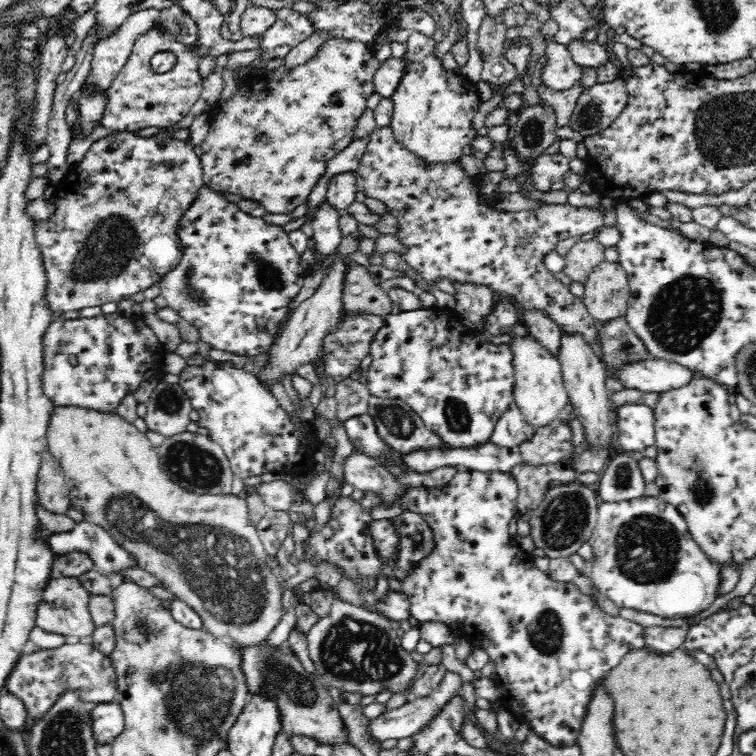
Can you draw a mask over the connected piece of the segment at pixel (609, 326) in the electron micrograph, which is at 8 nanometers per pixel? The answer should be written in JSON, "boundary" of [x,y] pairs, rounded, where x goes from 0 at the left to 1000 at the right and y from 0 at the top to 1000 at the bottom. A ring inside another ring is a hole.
{"boundary":[[[827,421],[795,429],[792,446],[796,455],[795,472],[803,484],[820,481],[825,476],[841,476],[843,472],[858,471],[852,454],[833,434]]]}

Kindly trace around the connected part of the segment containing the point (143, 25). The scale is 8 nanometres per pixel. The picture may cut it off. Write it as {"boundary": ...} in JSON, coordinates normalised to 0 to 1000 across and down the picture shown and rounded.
{"boundary":[[[208,11],[179,16],[143,56],[138,53],[138,58],[127,63],[120,95],[132,112],[146,115],[173,77],[180,56],[209,34],[212,21]]]}

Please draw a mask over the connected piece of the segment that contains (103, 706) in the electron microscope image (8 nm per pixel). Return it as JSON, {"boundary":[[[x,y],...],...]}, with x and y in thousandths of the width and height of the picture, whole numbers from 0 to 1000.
{"boundary":[[[153,926],[126,933],[116,951],[119,970],[131,984],[147,983],[164,966],[164,946]]]}

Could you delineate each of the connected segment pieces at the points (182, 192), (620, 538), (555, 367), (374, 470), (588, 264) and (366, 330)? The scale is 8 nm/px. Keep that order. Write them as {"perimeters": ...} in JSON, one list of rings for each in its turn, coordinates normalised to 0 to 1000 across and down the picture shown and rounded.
{"perimeters":[[[[149,173],[148,177],[123,188],[111,210],[97,221],[93,233],[74,243],[63,257],[63,261],[74,269],[77,275],[73,290],[49,294],[50,316],[53,328],[57,329],[58,349],[65,370],[62,397],[65,402],[69,402],[71,415],[81,418],[90,411],[106,411],[108,407],[116,407],[116,405],[135,405],[140,399],[156,401],[165,390],[173,392],[180,386],[189,385],[196,378],[206,376],[217,361],[225,360],[239,339],[238,319],[233,312],[239,288],[238,282],[254,270],[255,261],[259,259],[259,254],[266,245],[270,245],[266,209],[259,204],[257,192],[251,189],[251,185],[237,185],[233,181],[209,183],[204,173],[194,176]]],[[[854,655],[848,656],[847,659],[836,659],[836,661],[823,661],[821,664],[800,664],[794,661],[791,679],[791,692],[788,698],[786,698],[779,718],[782,720],[787,738],[783,763],[788,765],[788,776],[794,779],[799,791],[815,798],[820,804],[851,807],[852,810],[869,812],[876,817],[905,817],[905,815],[917,815],[921,810],[934,807],[934,804],[942,799],[943,794],[947,791],[952,755],[937,743],[937,737],[931,734],[931,730],[923,724],[923,720],[911,706],[907,688],[889,667],[878,663],[872,656],[862,657]]],[[[683,448],[676,454],[681,471],[681,530],[698,561],[712,566],[733,560],[746,537],[753,532],[747,513],[742,479],[733,475],[722,462],[718,462],[709,448]]],[[[470,593],[452,611],[455,616],[454,635],[456,640],[463,640],[474,648],[484,651],[507,649],[507,659],[519,663],[524,656],[524,646],[529,646],[529,639],[522,631],[503,615],[496,604],[489,604],[476,593]]],[[[774,315],[751,332],[745,360],[758,372],[772,374],[787,352],[800,344],[803,327],[788,315]]],[[[474,415],[470,422],[459,423],[458,431],[434,443],[427,460],[433,466],[427,493],[447,508],[475,489],[503,429],[505,423],[500,418]]]]}

